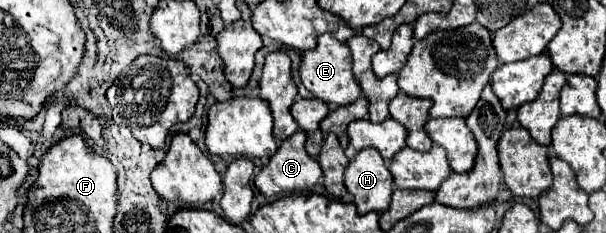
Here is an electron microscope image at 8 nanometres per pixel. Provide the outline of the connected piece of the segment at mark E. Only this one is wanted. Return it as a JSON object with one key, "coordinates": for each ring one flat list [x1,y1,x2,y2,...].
{"coordinates":[[321,34,317,40,317,46,313,50,303,52,301,56,301,64,299,64,299,76,303,86,319,100,323,100,325,104,337,108,337,106,345,106,355,102,361,96,361,88,353,78,351,72,351,52,347,48,347,44,335,40,331,34]]}

